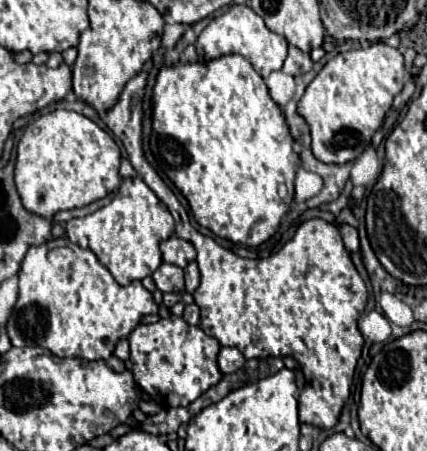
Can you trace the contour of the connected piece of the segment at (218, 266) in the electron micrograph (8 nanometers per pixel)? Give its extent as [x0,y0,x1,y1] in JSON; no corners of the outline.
[103,71,367,429]

